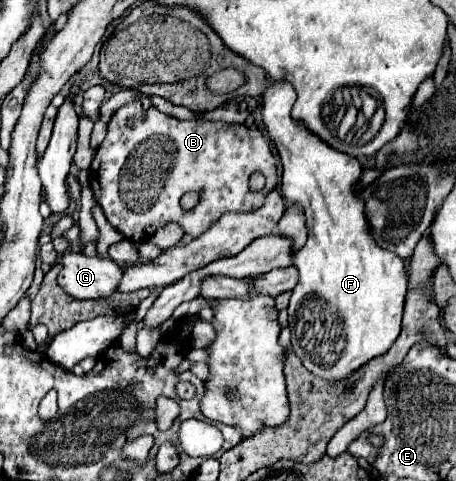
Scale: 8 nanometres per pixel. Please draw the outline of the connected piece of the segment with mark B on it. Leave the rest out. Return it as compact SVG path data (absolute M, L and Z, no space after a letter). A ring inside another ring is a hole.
M128 102L116 110L108 122L108 134L92 160L88 176L94 198L102 206L108 222L128 240L146 240L158 226L166 226L168 222L180 224L184 232L188 232L192 238L198 238L202 232L206 232L206 228L210 228L210 224L214 224L214 220L218 220L218 216L226 212L250 212L252 206L260 208L264 196L276 188L276 162L268 140L258 128L214 120L178 120L156 110L154 106L150 106L146 114L148 118L142 120L140 102ZM128 120L134 120L134 124L128 126ZM254 172L260 172L266 178L266 186L256 194L250 192L248 186L248 180ZM186 192L200 194L198 206L188 212L180 208L180 198Z

